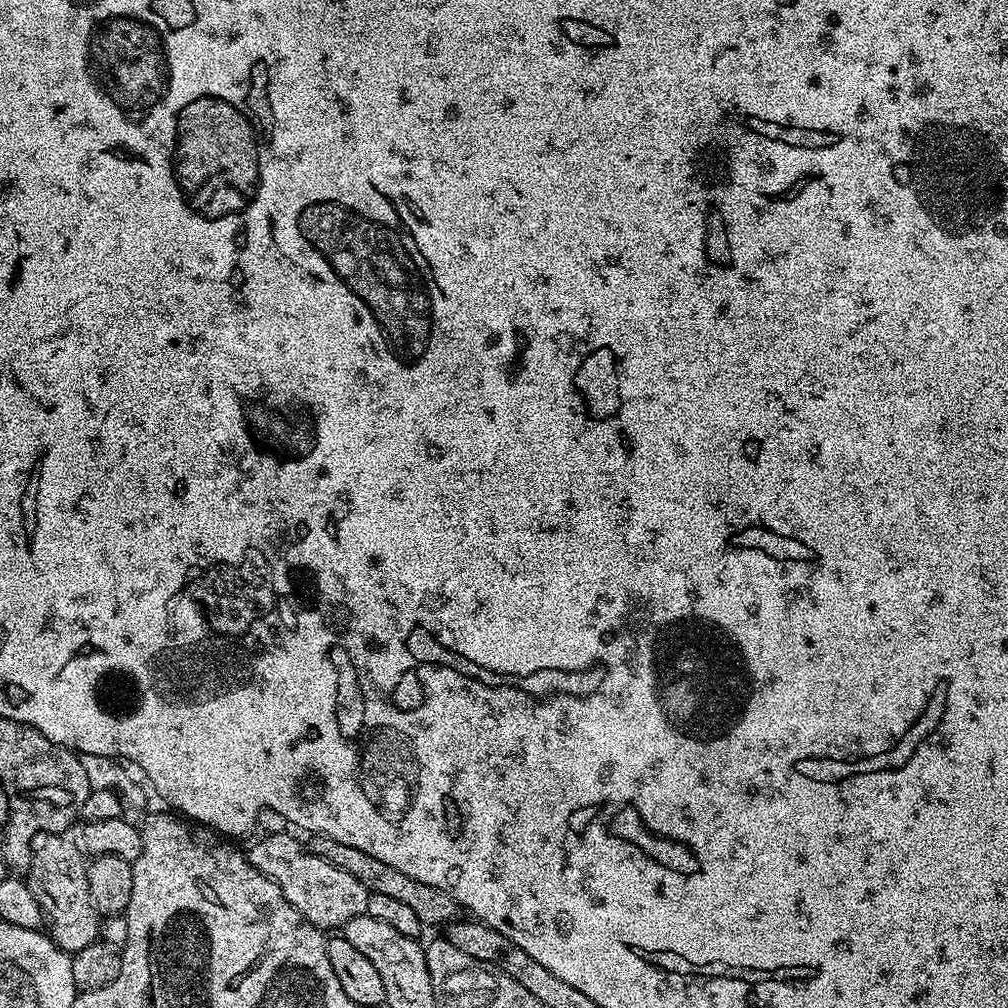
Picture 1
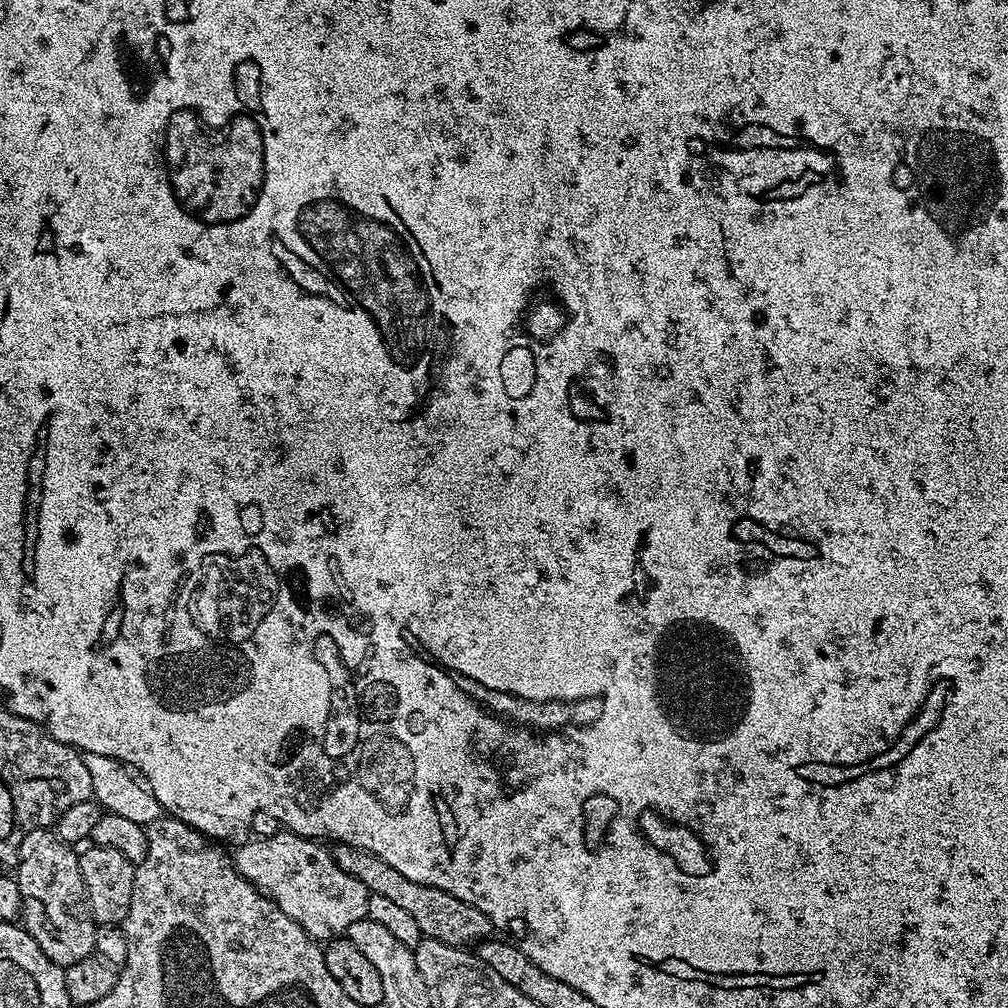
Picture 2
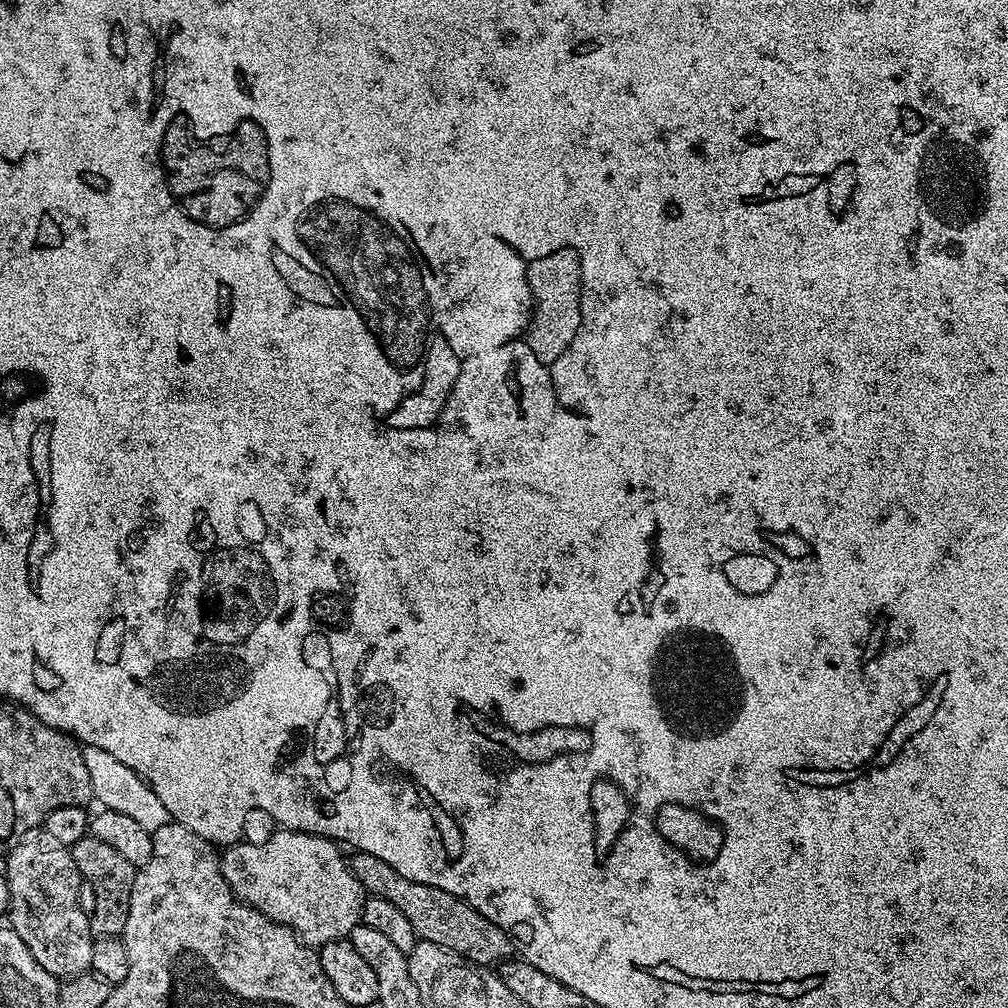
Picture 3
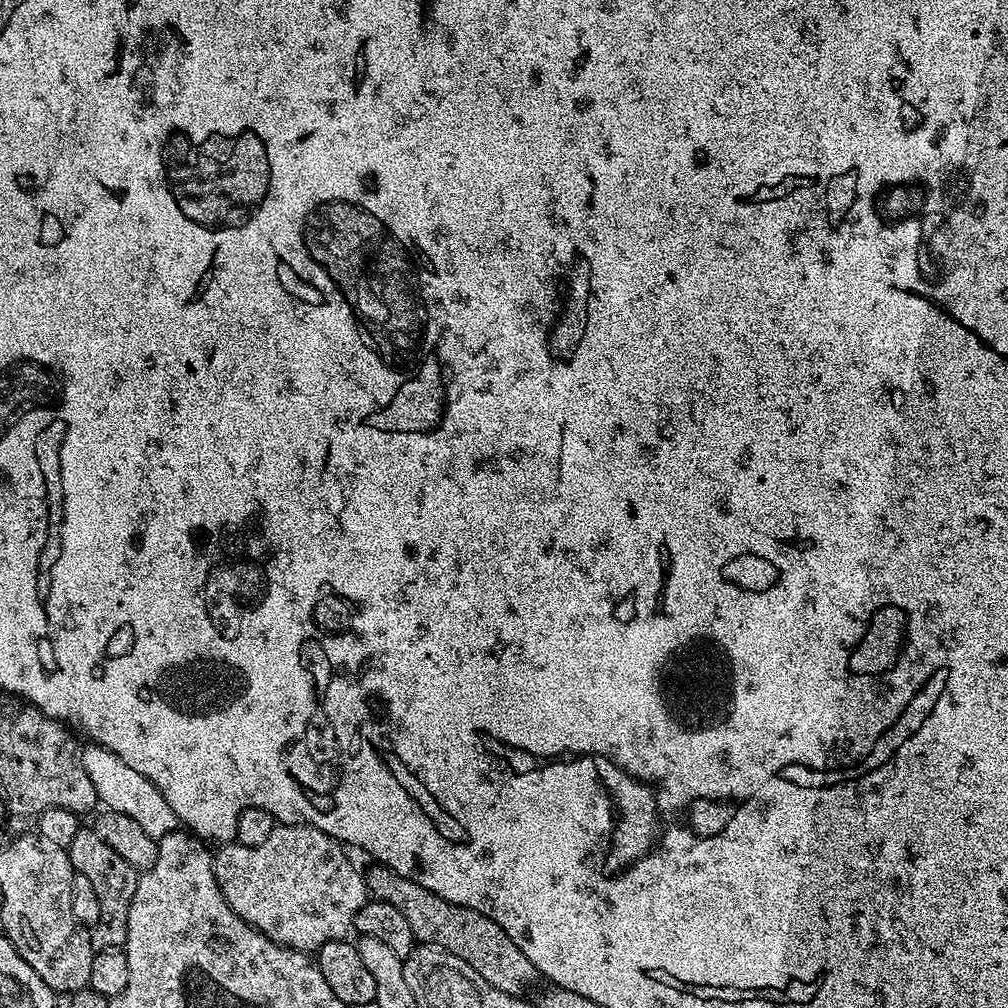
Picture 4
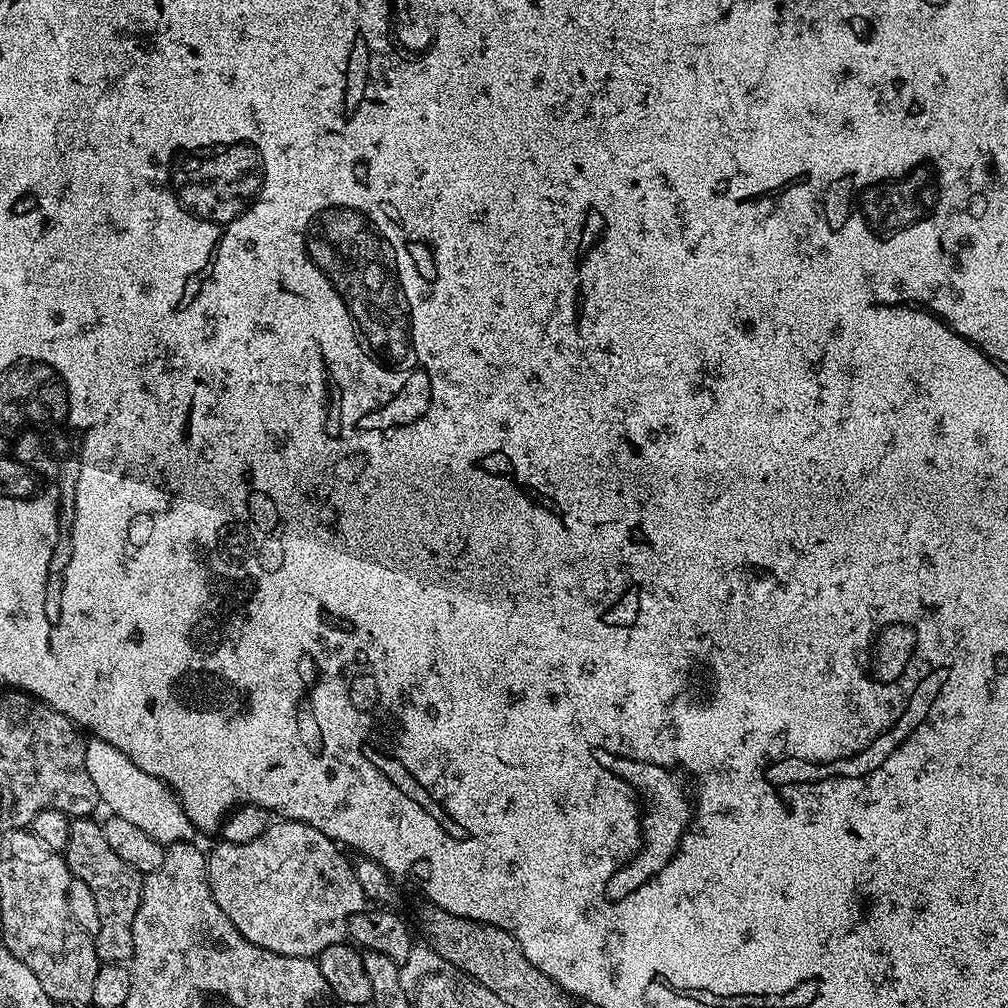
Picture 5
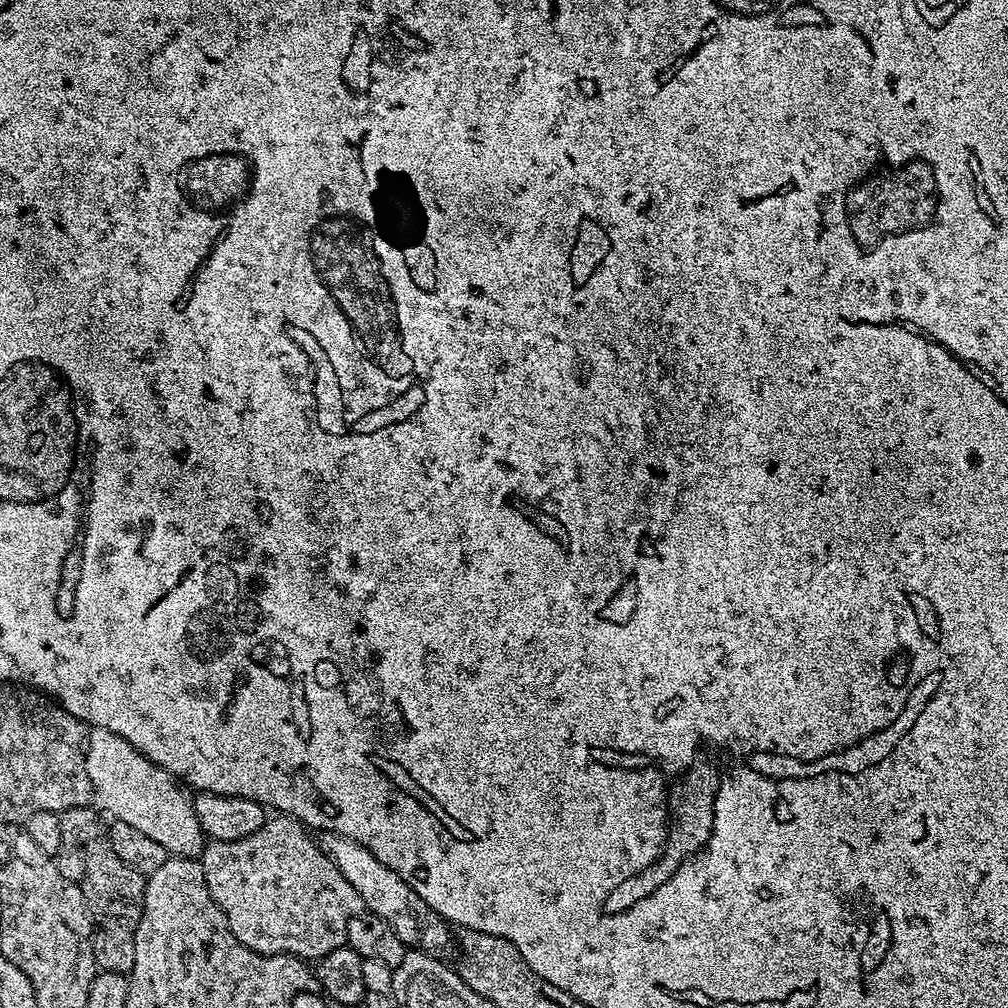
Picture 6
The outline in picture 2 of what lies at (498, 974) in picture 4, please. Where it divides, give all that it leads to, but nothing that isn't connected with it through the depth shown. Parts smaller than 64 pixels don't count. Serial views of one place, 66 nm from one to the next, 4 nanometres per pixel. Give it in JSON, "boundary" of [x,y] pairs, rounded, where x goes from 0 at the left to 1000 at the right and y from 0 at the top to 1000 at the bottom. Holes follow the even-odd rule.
{"boundary":[[[330,836],[327,841],[331,855],[347,867],[347,871],[355,871],[359,879],[363,879],[366,887],[380,887],[384,893],[392,895],[394,899],[400,899],[411,910],[415,923],[419,923],[422,931],[442,935],[451,940],[463,941],[471,938],[477,933],[483,933],[489,928],[490,922],[486,911],[478,907],[470,899],[458,895],[458,891],[450,891],[442,883],[435,883],[431,879],[423,879],[419,875],[407,875],[403,867],[391,863],[391,859],[385,858],[375,847],[367,847],[367,843],[359,843],[350,837]]]}

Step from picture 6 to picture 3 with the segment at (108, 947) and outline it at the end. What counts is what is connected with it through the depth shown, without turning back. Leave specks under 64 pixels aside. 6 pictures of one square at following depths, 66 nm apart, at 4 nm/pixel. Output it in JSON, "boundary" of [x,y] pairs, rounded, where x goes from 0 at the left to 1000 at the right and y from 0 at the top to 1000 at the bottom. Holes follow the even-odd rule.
{"boundary":[[[91,828],[82,829],[72,839],[71,850],[73,859],[77,859],[80,874],[91,884],[91,901],[89,897],[89,912],[91,923],[95,929],[118,929],[122,930],[125,923],[125,911],[129,907],[129,887],[133,883],[133,871],[137,862],[117,843],[105,839],[105,835],[97,835],[97,831]]]}

